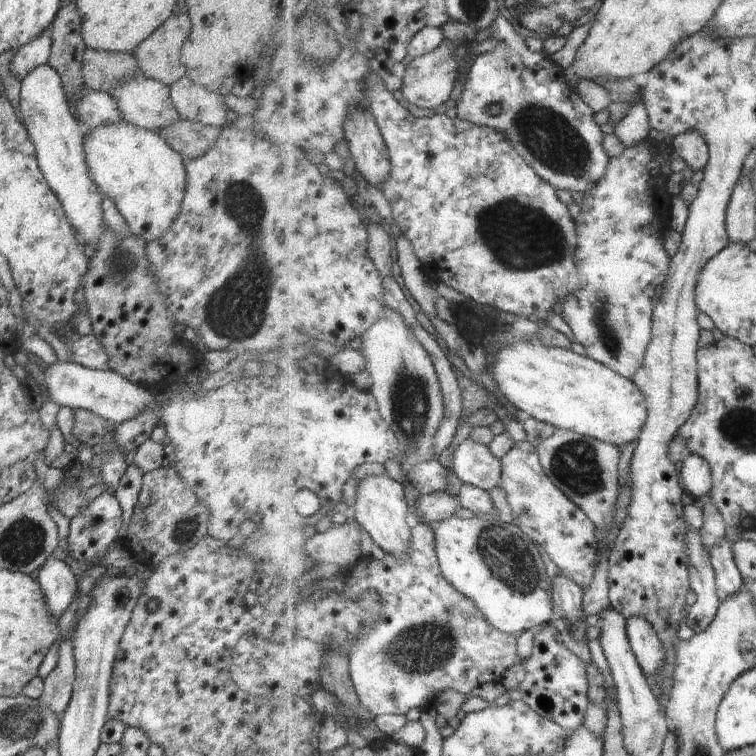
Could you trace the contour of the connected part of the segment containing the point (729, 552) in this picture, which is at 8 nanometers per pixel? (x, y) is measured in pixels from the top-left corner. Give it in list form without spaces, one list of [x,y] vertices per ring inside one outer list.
[[[727,537],[712,550],[711,558],[717,572],[718,594],[722,604],[740,593],[745,586],[745,577],[741,567],[737,563],[737,554],[734,552],[734,544]]]

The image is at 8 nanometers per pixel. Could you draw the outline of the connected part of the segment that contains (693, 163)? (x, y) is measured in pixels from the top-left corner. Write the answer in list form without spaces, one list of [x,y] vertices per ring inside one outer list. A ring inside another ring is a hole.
[[[688,130],[672,139],[672,148],[677,156],[683,157],[695,172],[705,171],[709,166],[711,153],[708,140],[698,130]]]

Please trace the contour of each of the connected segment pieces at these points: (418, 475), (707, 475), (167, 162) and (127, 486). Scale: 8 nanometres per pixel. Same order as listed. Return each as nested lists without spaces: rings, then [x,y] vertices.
[[[438,458],[416,464],[407,473],[409,484],[419,490],[421,495],[445,491],[450,484],[450,478],[451,472],[448,471],[448,468],[444,468],[444,464],[441,464]]]
[[[692,454],[680,467],[682,487],[698,499],[714,489],[713,469],[706,458]]]
[[[124,120],[113,125],[102,125],[85,130],[88,134],[83,137],[83,147],[93,181],[104,195],[112,199],[118,212],[128,223],[132,235],[144,240],[145,243],[158,240],[172,226],[180,212],[187,183],[185,158],[168,146],[160,134]]]
[[[134,463],[127,466],[126,472],[120,479],[119,487],[113,494],[119,502],[121,509],[123,510],[123,525],[119,530],[118,540],[121,542],[122,538],[125,538],[126,529],[129,528],[129,522],[133,518],[134,505],[137,504],[138,493],[142,488],[142,477],[144,473]]]

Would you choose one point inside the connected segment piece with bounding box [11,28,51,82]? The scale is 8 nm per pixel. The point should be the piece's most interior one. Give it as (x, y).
(34, 53)

